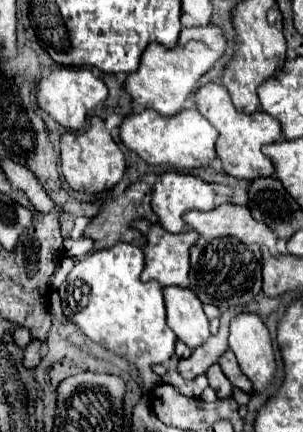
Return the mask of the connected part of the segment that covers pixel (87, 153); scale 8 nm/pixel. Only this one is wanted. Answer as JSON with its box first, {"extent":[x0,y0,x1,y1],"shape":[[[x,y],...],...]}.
{"extent":[61,116,125,192],"shape":[[[97,116],[91,118],[89,130],[79,132],[65,132],[61,136],[61,170],[67,184],[77,192],[105,192],[111,190],[125,174],[125,156],[121,148],[111,138],[105,122]]]}

